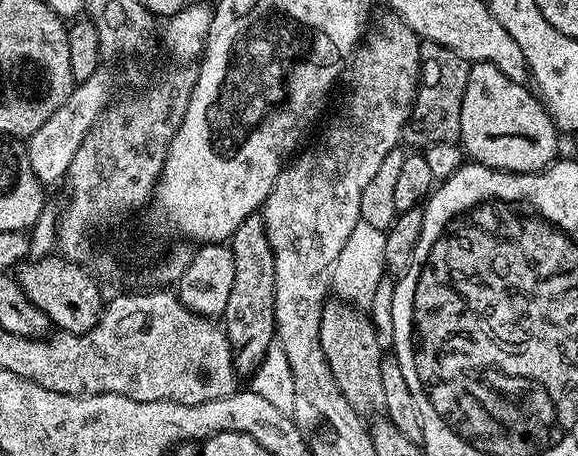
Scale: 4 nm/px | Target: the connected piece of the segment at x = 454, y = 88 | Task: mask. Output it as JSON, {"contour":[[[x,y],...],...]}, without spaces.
{"contour":[[[422,41],[421,44],[421,80],[417,87],[417,99],[413,101],[413,110],[409,113],[409,122],[405,126],[403,135],[404,141],[410,142],[413,148],[426,148],[437,142],[454,142],[456,143],[461,136],[461,113],[463,112],[463,92],[467,92],[467,76],[469,75],[470,63],[463,56],[459,56],[455,52],[451,52],[451,48],[443,48],[434,42]]]}

